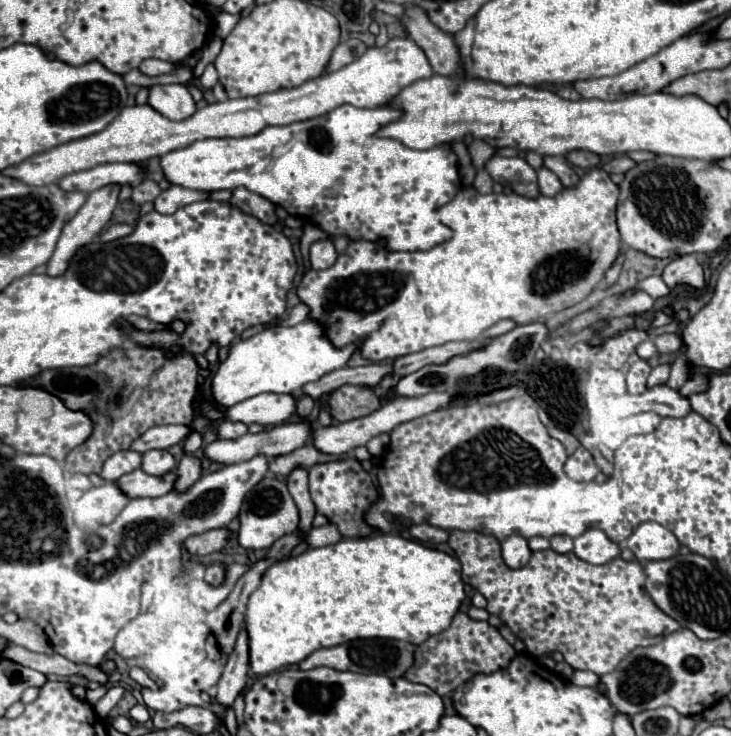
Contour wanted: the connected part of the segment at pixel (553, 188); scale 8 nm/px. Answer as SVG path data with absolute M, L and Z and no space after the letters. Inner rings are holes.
M542 167L538 171L538 187L540 187L540 193L546 195L546 197L558 195L564 189L562 183L560 183L560 179L552 171L548 171L546 167Z

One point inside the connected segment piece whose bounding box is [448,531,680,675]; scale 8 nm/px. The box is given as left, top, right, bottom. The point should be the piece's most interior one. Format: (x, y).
(620, 615)

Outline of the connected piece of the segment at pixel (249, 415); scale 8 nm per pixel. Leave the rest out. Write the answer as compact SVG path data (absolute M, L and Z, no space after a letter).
M262 393L262 395L250 397L242 403L226 409L224 413L220 413L220 409L216 405L204 403L202 395L198 395L196 399L200 401L204 417L208 417L208 419L228 417L232 421L242 421L246 425L250 425L250 423L280 425L280 423L288 421L296 411L296 399L294 399L294 395L288 395L288 393Z

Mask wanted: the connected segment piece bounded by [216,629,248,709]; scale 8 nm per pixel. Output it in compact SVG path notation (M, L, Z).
M242 629L236 641L236 647L222 673L222 679L218 681L216 703L230 709L234 699L246 689L246 683L248 683L248 635Z

